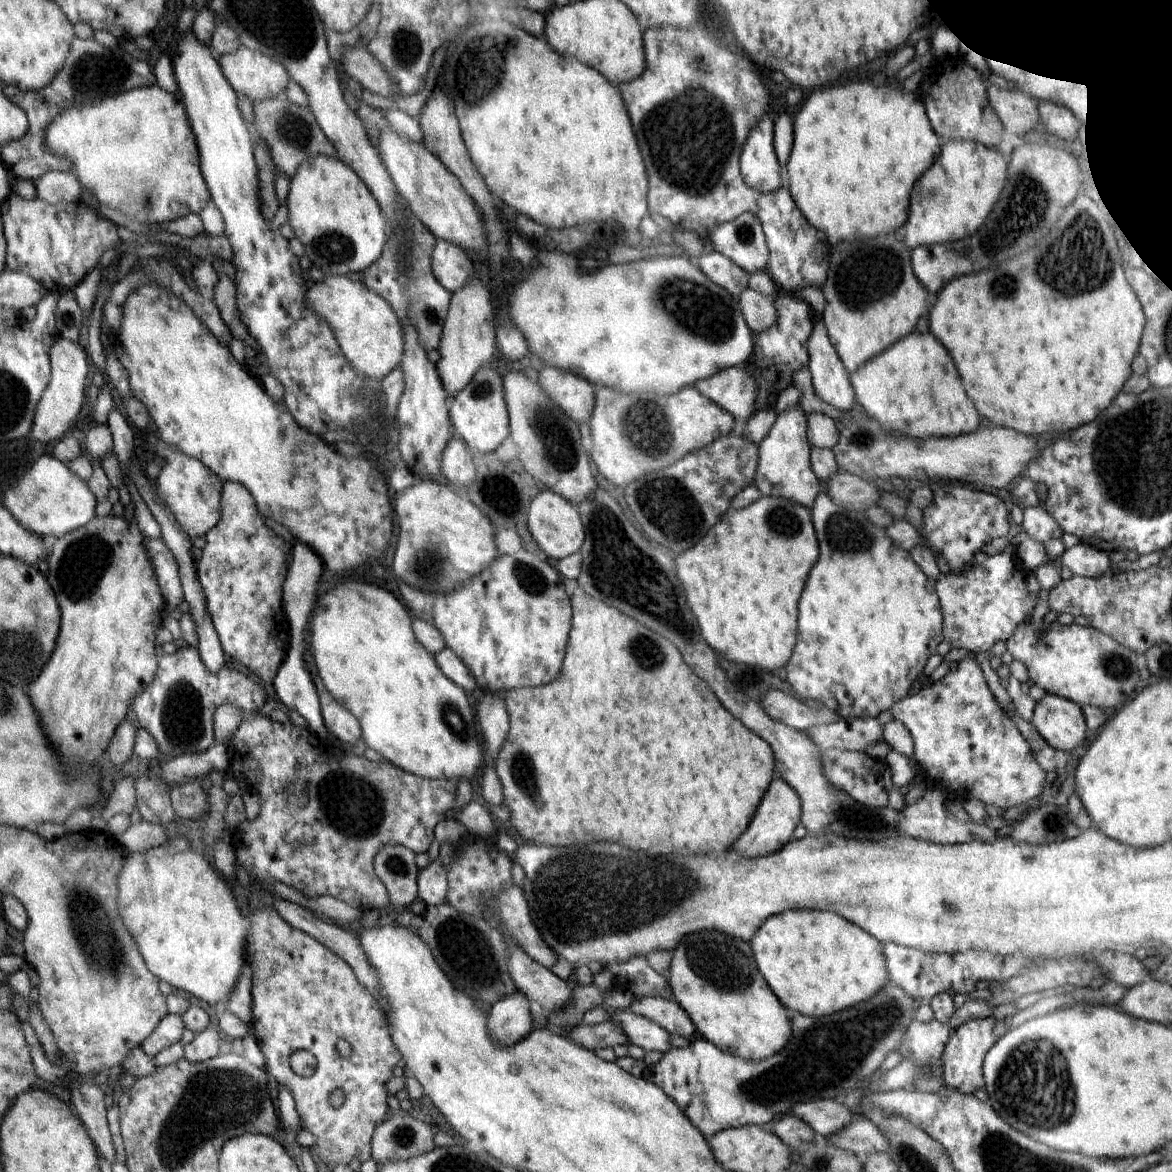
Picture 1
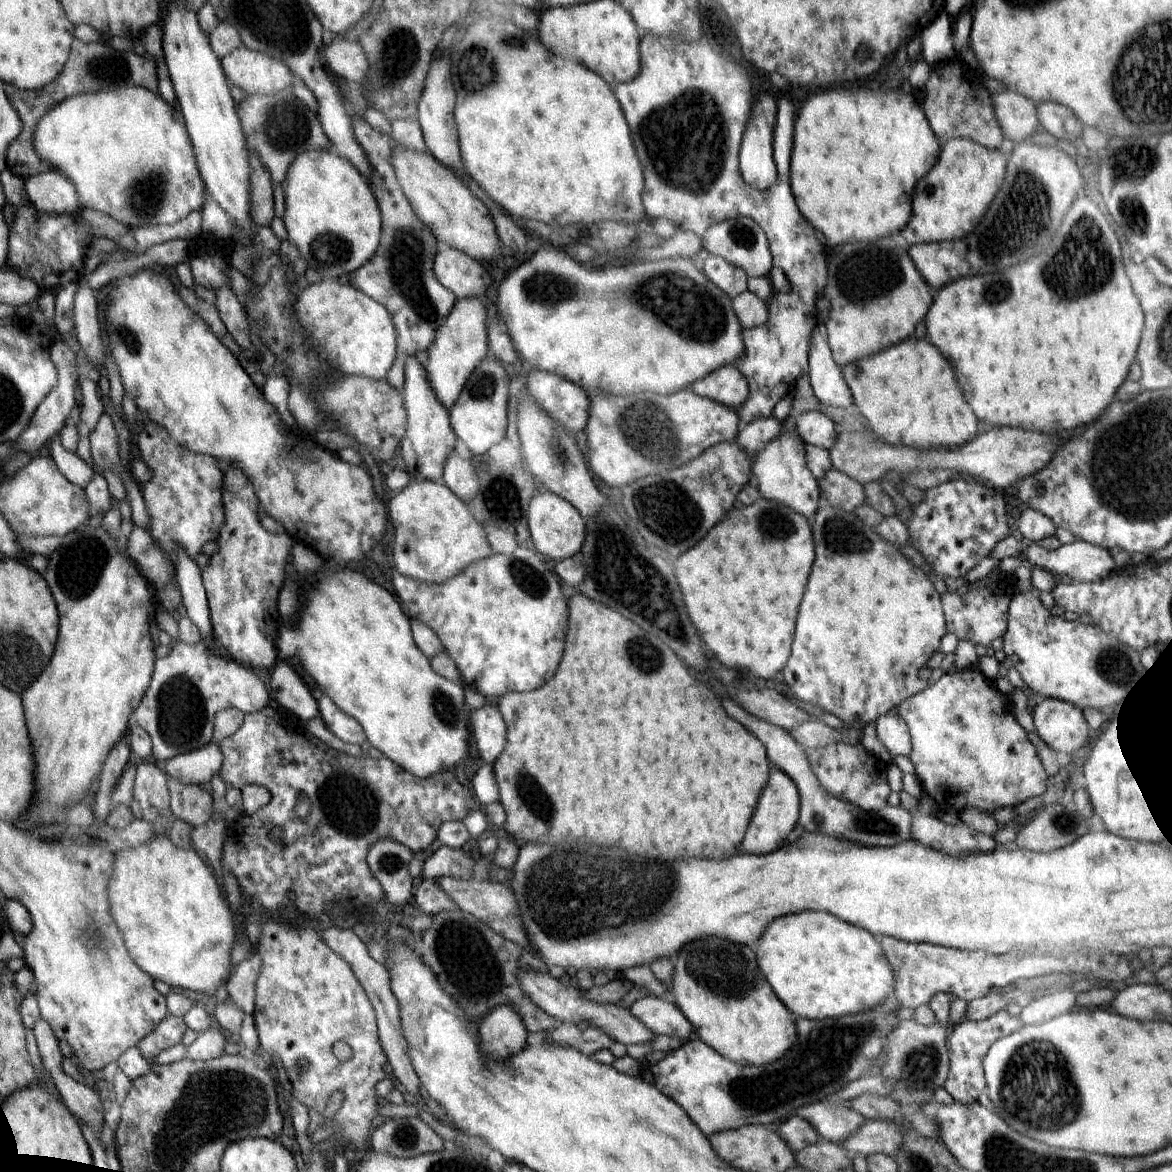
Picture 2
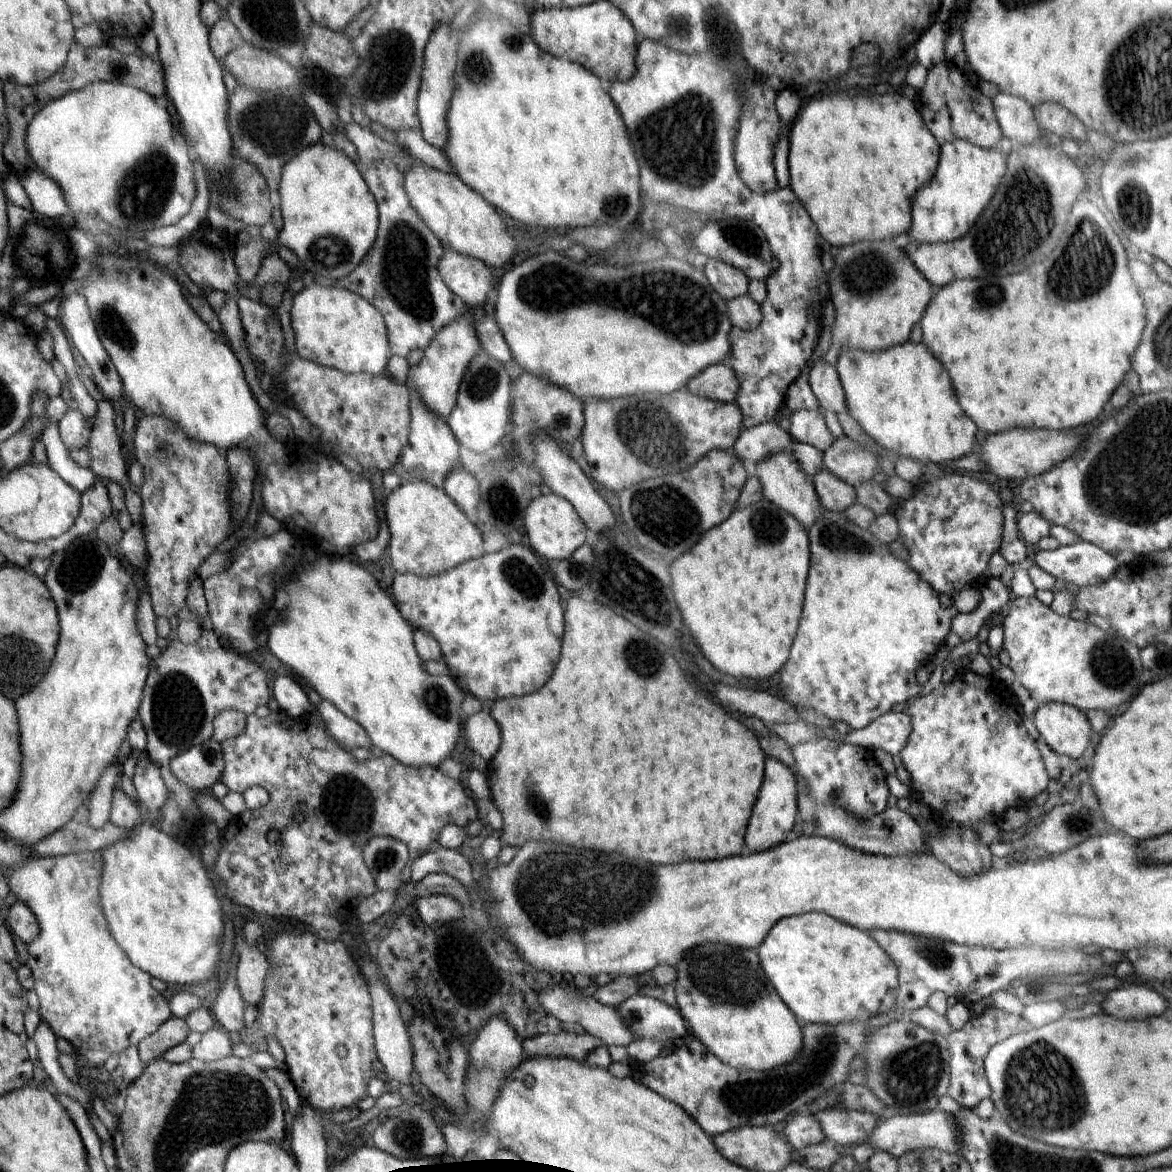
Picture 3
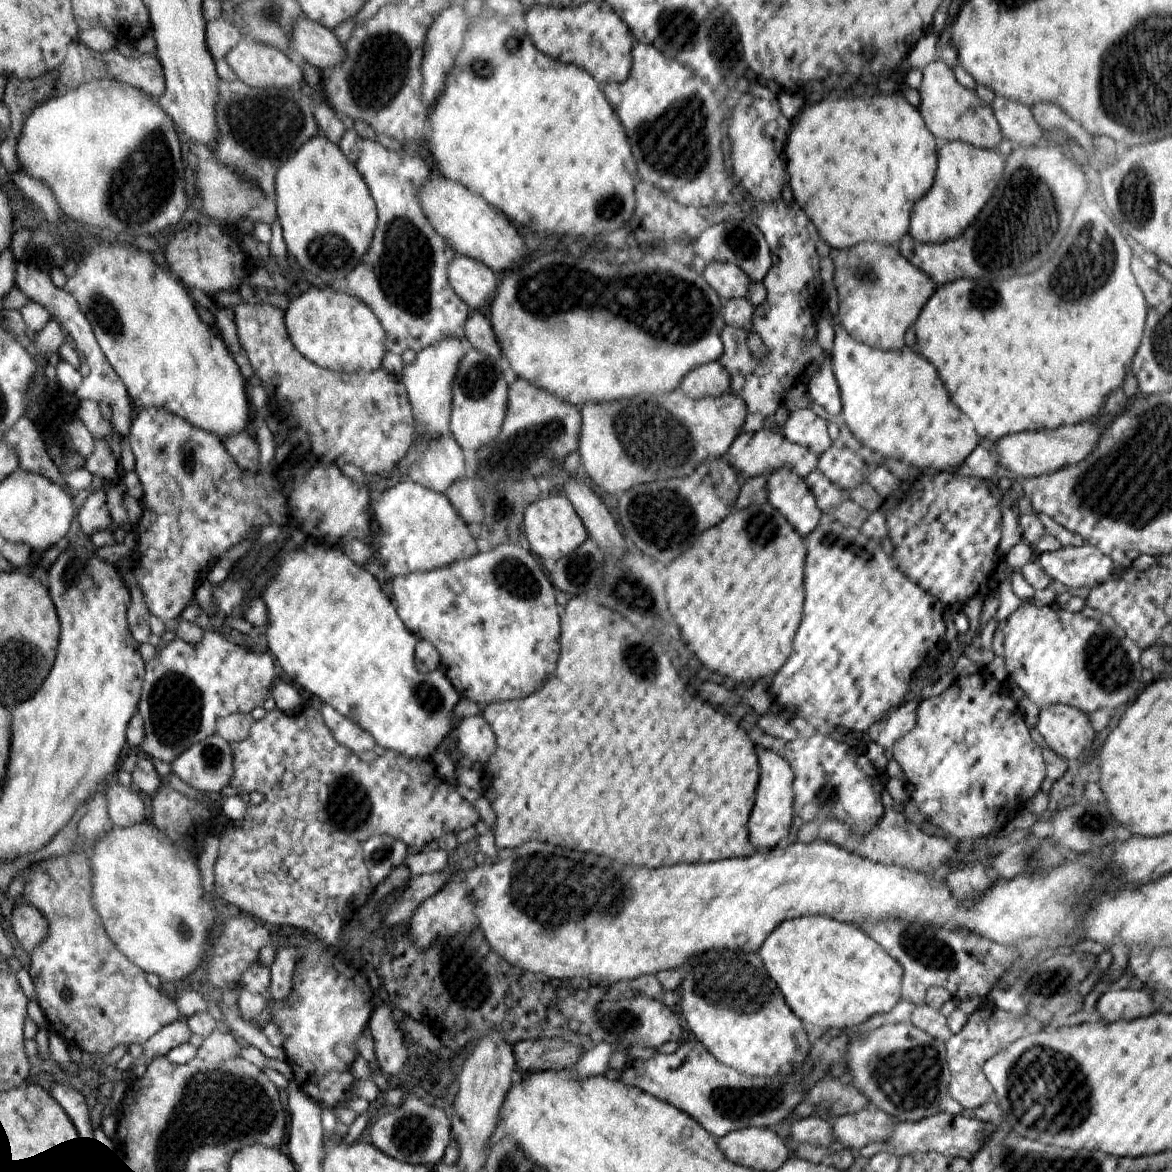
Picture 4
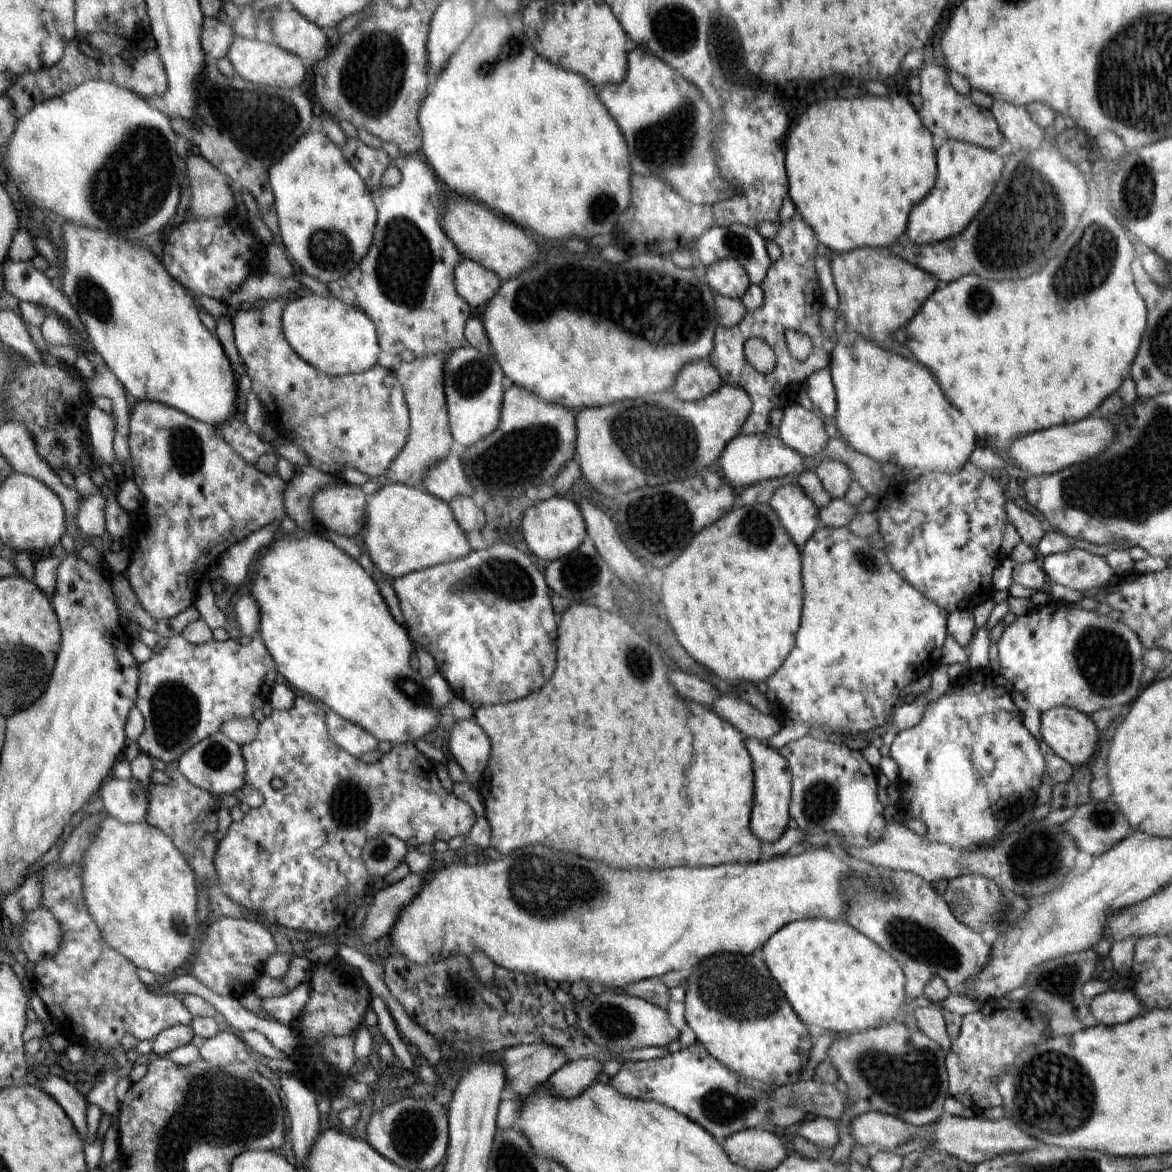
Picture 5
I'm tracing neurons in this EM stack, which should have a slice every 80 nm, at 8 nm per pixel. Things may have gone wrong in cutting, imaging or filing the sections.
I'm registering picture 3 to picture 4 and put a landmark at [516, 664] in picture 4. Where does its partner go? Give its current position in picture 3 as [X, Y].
[516, 664]

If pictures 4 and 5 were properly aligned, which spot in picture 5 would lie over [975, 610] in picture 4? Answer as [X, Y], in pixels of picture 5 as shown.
[975, 610]

